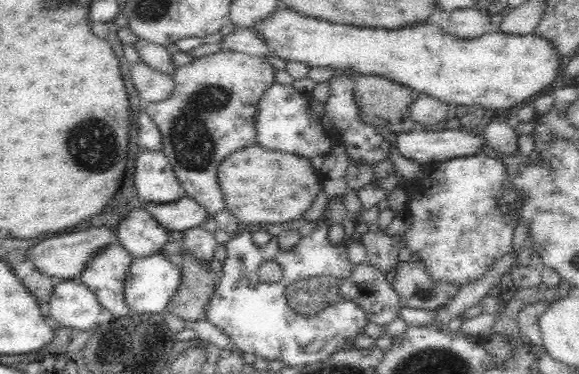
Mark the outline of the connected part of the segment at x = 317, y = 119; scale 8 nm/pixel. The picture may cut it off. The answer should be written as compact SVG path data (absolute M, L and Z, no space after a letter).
M273 83L260 99L255 119L256 145L268 151L291 152L311 160L329 154L335 145L331 135L333 121L327 118L324 104L316 102L310 93L299 91L292 84Z

